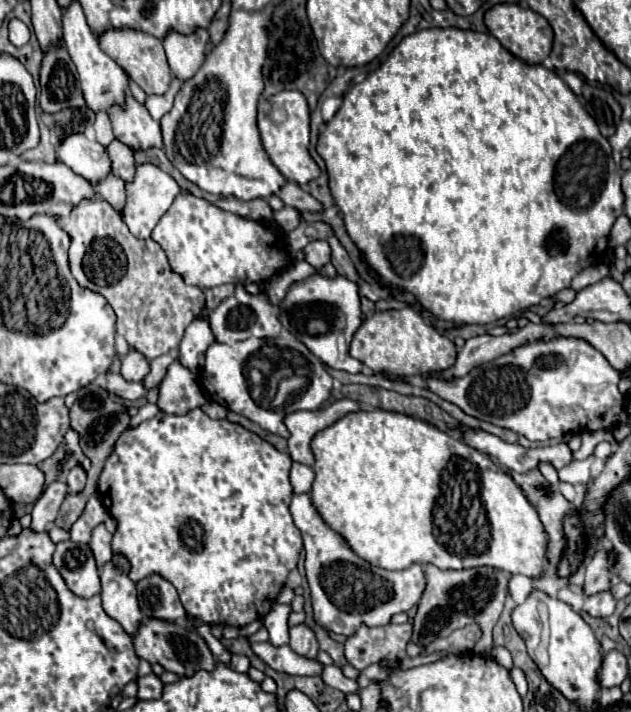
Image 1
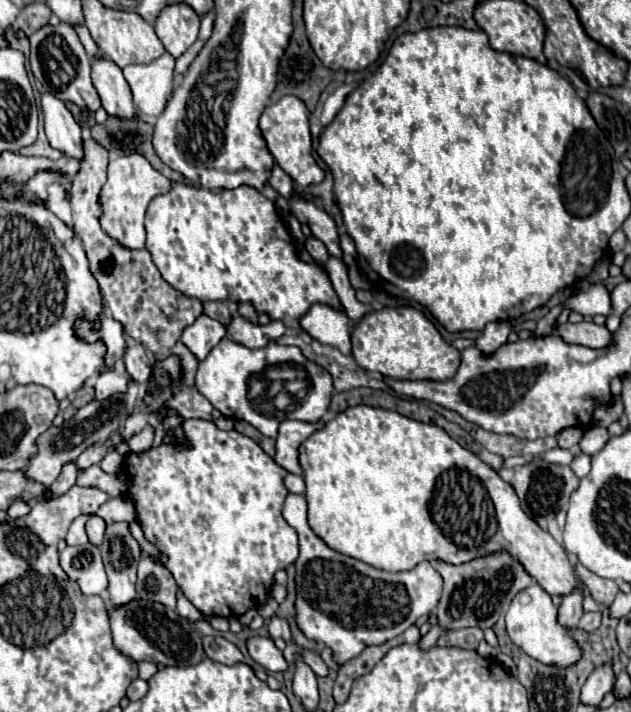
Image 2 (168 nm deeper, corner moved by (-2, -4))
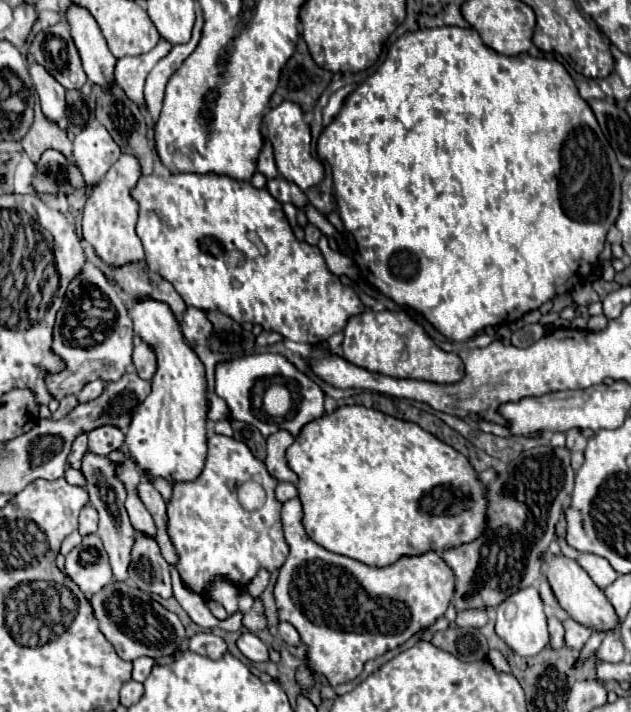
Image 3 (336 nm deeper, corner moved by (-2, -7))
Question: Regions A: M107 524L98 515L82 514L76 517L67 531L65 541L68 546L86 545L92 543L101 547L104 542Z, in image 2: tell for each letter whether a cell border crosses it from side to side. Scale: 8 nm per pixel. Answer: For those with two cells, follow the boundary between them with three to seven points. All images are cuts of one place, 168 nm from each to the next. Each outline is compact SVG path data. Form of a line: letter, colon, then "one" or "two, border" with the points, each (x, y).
A: two, border (91, 515), (84, 526), (89, 542)

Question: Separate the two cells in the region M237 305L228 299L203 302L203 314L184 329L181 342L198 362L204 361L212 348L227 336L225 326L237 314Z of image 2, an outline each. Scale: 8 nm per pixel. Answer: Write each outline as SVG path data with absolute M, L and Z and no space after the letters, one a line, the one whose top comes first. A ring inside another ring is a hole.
M228 299L223 301L206 301L203 302L203 314L217 319L222 325L228 326L232 316L237 314L237 305L237 302Z
M202 314L192 325L184 329L181 342L199 362L204 361L212 348L216 347L225 336L227 336L225 325Z

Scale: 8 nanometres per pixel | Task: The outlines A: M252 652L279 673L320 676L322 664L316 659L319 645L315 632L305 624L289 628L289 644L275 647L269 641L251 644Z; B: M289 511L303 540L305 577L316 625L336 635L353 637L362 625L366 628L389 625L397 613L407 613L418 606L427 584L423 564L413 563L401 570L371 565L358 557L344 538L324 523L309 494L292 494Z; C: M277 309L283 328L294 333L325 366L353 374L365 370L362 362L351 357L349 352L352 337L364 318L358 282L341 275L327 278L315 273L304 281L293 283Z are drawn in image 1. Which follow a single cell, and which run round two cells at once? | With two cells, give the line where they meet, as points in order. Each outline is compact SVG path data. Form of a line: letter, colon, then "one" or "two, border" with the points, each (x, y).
A: two, border (289, 644), (298, 654), (308, 658), (315, 658)
B: one
C: one

